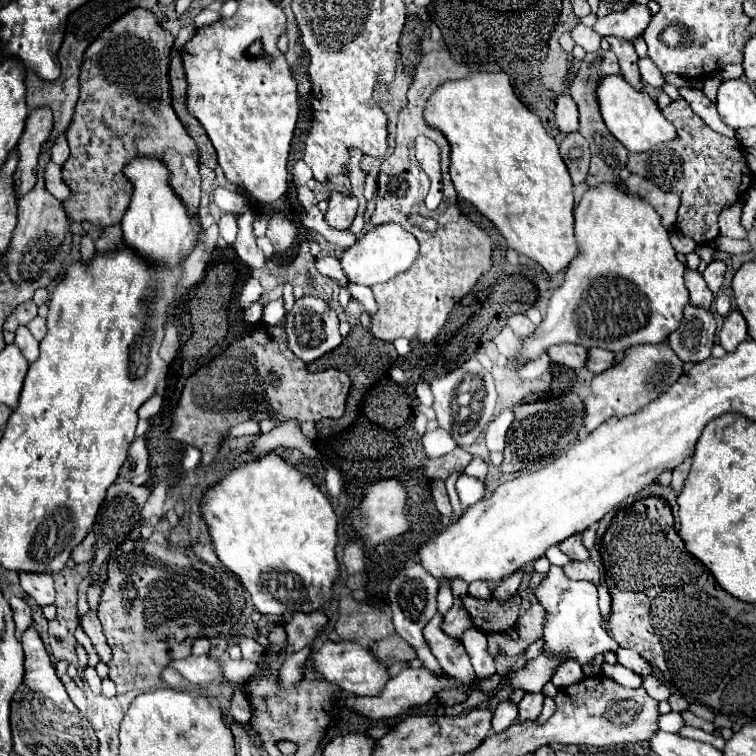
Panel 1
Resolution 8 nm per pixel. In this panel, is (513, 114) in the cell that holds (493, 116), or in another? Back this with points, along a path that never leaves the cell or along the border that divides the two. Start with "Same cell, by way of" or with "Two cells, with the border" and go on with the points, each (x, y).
Same cell, by way of (502, 110)

